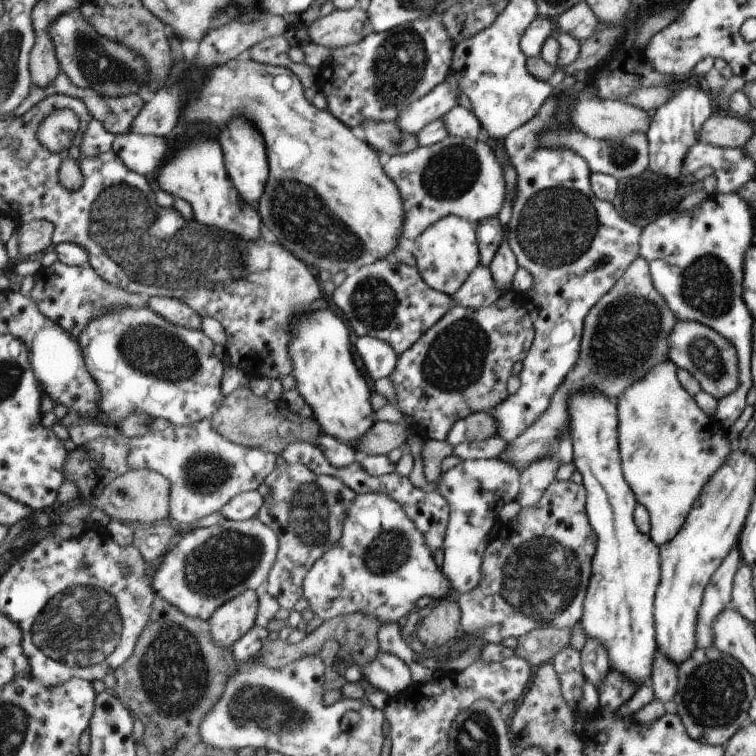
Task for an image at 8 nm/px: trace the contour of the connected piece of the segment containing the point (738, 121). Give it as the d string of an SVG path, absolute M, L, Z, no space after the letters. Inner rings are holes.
M713 113L701 124L701 132L697 136L701 136L701 143L723 149L743 147L752 134L753 130L745 119Z

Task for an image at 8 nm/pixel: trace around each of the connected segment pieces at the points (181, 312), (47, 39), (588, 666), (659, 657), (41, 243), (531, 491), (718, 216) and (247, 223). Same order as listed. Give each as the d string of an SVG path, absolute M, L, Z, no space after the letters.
M152 296L149 298L149 307L173 326L187 328L187 330L200 330L201 328L201 317L175 298Z
M49 30L39 31L36 35L36 43L30 54L32 81L39 88L47 88L57 80L62 68Z
M586 638L583 648L580 650L580 663L583 676L599 688L607 676L610 668L609 658L605 652L605 646L601 646L597 640Z
M656 648L653 656L652 672L649 676L651 688L653 688L653 698L669 706L671 710L673 694L677 686L676 670L678 669L671 660L665 660L661 650Z
M41 219L20 224L19 246L21 254L35 256L45 252L53 243L55 225L49 220Z
M547 454L541 460L535 460L529 467L523 468L518 474L519 490L515 500L520 507L535 506L545 488L554 482L555 472L559 468L560 461L555 456Z
M713 192L695 210L691 212L671 210L669 214L646 224L640 232L639 256L648 261L652 284L676 315L676 320L693 320L712 328L715 332L721 332L720 335L725 336L725 340L733 340L733 344L737 344L737 352L741 352L741 372L745 372L745 384L739 382L735 391L721 396L716 401L713 414L713 418L726 430L736 422L744 410L745 394L752 385L750 367L753 319L744 303L741 284L744 280L744 255L748 251L747 246L753 244L753 240L755 240L753 210L749 208L747 212L747 202L735 196L735 193Z
M205 138L191 140L189 144L187 140L183 140L175 156L171 160L165 160L165 166L159 170L157 176L160 190L188 202L191 206L192 218L199 224L235 234L247 242L260 238L263 231L260 228L260 215L254 207L245 205L245 202L239 198L236 186L232 184L232 178L228 176L227 169L223 168L224 160L221 160L222 152L219 152L219 146Z

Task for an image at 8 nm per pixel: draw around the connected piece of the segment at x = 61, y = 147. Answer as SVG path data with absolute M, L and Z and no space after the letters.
M71 108L58 109L45 118L39 126L37 136L43 146L51 152L65 153L73 146L75 136L81 131L81 120Z

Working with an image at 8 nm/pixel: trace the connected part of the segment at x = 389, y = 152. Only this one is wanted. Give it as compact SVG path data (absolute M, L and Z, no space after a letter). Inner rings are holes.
M364 122L359 124L359 129L356 133L385 158L409 154L419 147L415 135L403 134L394 122Z

